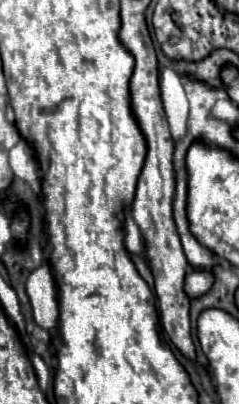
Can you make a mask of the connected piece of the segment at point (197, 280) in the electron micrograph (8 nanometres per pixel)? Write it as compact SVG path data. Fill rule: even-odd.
M198 268L198 270L190 270L190 274L186 274L184 280L184 292L188 298L200 298L204 296L214 284L214 274L208 268Z

